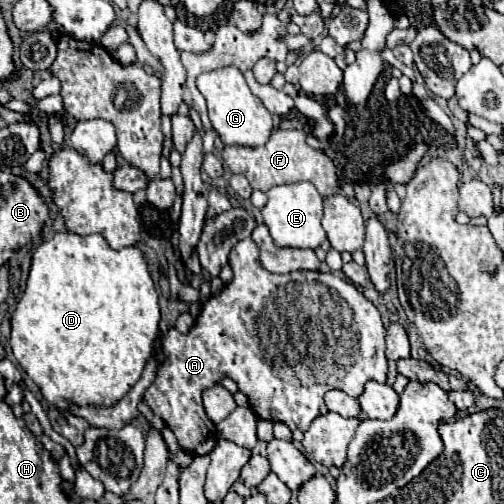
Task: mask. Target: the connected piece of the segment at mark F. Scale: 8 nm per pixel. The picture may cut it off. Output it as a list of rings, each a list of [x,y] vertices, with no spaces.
[[[275,129],[263,147],[225,145],[223,165],[229,173],[245,175],[251,187],[259,191],[269,191],[275,185],[285,185],[295,181],[311,181],[323,197],[331,197],[337,189],[335,163],[323,151],[317,151],[307,145],[303,129],[287,129],[287,131]]]

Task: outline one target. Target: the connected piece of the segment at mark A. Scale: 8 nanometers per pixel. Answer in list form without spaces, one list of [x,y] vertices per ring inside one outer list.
[[[251,237],[239,241],[231,249],[229,265],[233,269],[233,283],[229,283],[219,297],[211,297],[203,305],[193,329],[187,335],[181,335],[177,329],[167,331],[167,339],[163,339],[167,363],[157,371],[157,379],[143,395],[143,401],[155,415],[163,417],[189,455],[207,455],[217,443],[213,433],[215,425],[207,422],[202,394],[221,377],[229,377],[237,383],[257,417],[273,423],[281,421],[291,431],[305,431],[315,417],[327,413],[323,401],[327,391],[339,389],[351,397],[359,397],[369,379],[385,383],[385,327],[377,307],[353,283],[339,275],[319,271],[293,271],[287,275],[269,273],[261,267],[259,247]]]

